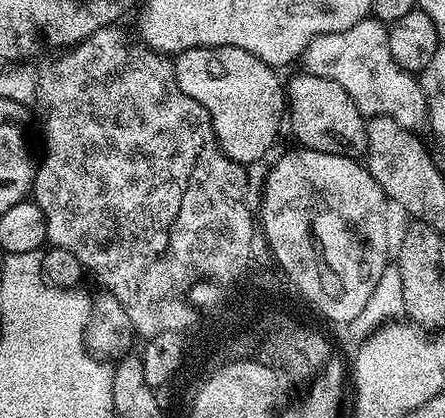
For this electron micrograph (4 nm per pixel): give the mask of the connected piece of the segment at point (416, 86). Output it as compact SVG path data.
M368 18L357 22L357 26L349 26L349 30L319 36L309 42L302 54L301 64L307 67L304 69L310 75L337 82L337 86L353 98L357 110L364 117L388 116L403 128L419 130L428 119L423 85L412 73L393 62L393 54L389 54L387 30L388 25L383 21Z

